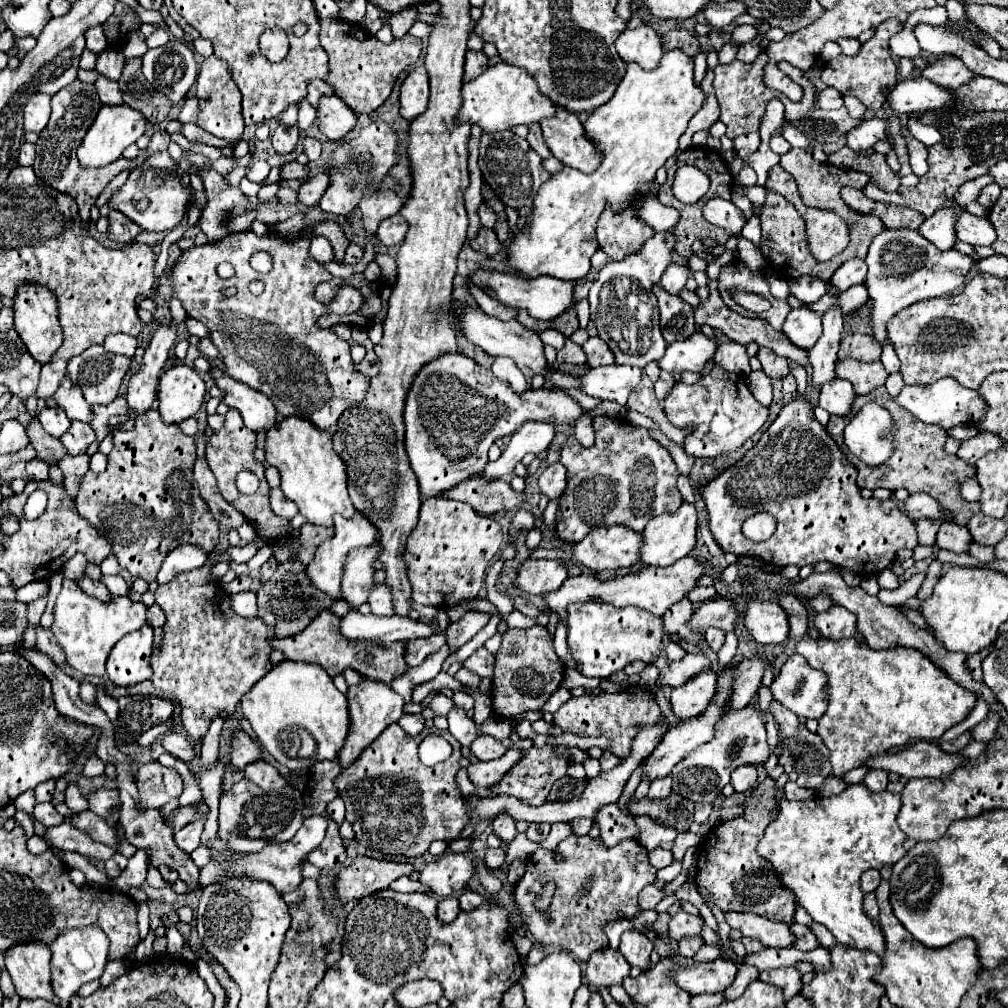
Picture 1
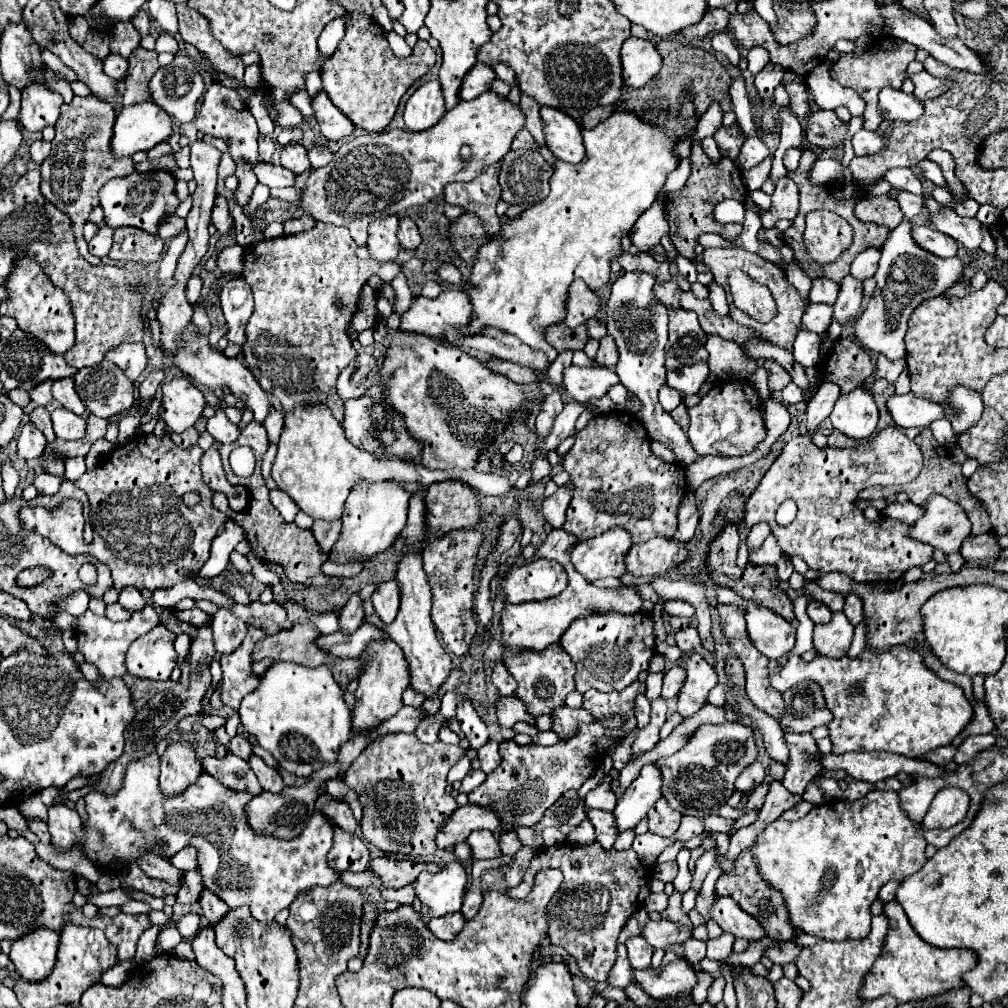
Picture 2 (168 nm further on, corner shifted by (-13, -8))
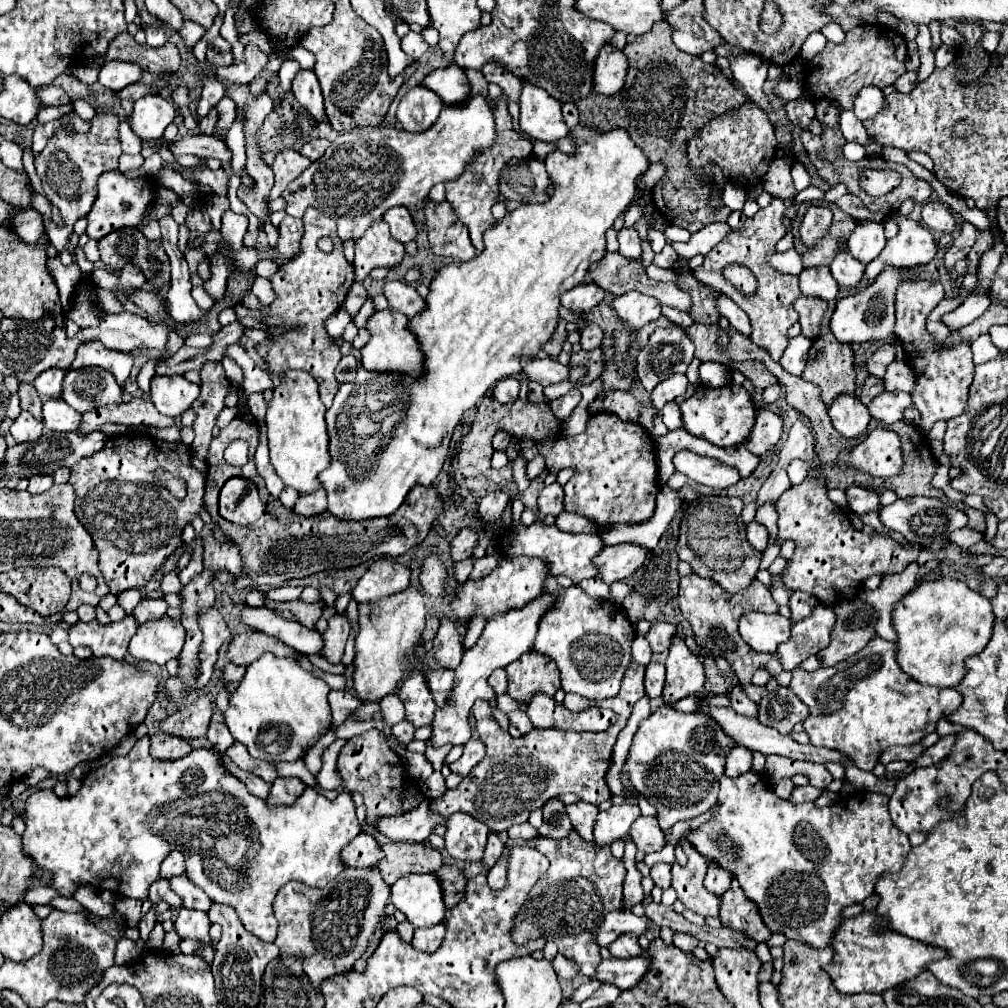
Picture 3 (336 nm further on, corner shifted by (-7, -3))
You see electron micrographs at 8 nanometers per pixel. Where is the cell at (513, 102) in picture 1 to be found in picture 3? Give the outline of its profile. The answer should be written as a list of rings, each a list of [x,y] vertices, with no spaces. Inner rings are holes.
[[[476,94],[468,102],[462,104],[448,104],[440,112],[438,120],[432,128],[426,132],[408,132],[394,126],[380,126],[380,128],[354,128],[350,132],[342,132],[332,140],[330,148],[324,152],[322,158],[312,162],[286,190],[284,198],[288,202],[286,214],[294,218],[302,218],[306,208],[316,208],[328,218],[332,218],[338,224],[338,236],[342,240],[358,240],[366,228],[384,216],[386,210],[394,206],[412,206],[420,204],[428,198],[428,192],[434,184],[450,182],[466,170],[470,164],[470,158],[474,154],[482,154],[482,150],[488,150],[494,146],[494,112],[488,106],[488,102]]]

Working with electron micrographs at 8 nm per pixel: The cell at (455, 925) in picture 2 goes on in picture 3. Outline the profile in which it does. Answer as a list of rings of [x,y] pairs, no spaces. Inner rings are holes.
[[[440,922],[438,926],[430,926],[430,928],[416,928],[412,944],[422,952],[434,952],[442,944],[444,934],[446,934],[444,922]]]

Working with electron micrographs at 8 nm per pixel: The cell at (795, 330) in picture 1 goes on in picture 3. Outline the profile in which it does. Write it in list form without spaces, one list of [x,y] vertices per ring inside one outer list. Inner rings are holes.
[[[796,336],[796,338],[790,338],[790,344],[784,352],[784,356],[780,358],[780,364],[786,372],[794,374],[794,376],[800,376],[806,362],[808,362],[808,350],[810,350],[812,342],[806,338],[806,336]]]

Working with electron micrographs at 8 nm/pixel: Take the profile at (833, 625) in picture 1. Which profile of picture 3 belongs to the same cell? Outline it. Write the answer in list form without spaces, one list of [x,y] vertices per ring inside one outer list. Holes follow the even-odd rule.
[[[818,604],[810,618],[800,620],[792,626],[792,636],[788,642],[778,646],[780,664],[784,670],[794,670],[808,656],[818,654],[830,644],[830,630],[834,630],[836,614],[834,606]]]

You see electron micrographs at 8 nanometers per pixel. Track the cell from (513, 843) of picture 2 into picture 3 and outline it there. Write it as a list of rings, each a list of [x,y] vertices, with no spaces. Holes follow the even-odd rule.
[[[490,832],[490,836],[488,836],[488,846],[486,846],[486,850],[484,850],[484,864],[486,864],[488,868],[492,868],[494,862],[500,858],[502,850],[504,850],[502,838],[500,838],[498,834]]]

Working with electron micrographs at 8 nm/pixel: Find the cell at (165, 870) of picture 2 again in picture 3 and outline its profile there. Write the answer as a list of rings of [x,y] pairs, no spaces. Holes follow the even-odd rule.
[[[184,874],[182,876],[174,876],[168,880],[172,890],[182,898],[182,906],[184,908],[196,908],[196,910],[208,910],[210,908],[210,898],[198,890],[198,886],[194,886]]]

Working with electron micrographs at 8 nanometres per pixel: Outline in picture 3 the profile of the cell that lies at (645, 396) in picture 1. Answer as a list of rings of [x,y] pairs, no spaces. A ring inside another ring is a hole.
[[[618,389],[608,390],[608,394],[604,398],[604,410],[618,414],[624,421],[637,423],[640,408],[641,403],[630,392],[622,392]]]

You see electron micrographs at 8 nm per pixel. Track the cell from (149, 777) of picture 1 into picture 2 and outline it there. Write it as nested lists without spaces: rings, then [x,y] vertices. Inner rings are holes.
[[[174,741],[160,757],[160,787],[166,795],[180,795],[180,791],[192,785],[202,771],[192,741]]]

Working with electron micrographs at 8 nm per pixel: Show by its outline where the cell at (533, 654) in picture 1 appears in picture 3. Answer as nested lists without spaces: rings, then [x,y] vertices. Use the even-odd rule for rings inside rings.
[[[528,652],[506,666],[508,694],[518,704],[528,704],[538,692],[554,696],[560,688],[560,670],[546,654]]]

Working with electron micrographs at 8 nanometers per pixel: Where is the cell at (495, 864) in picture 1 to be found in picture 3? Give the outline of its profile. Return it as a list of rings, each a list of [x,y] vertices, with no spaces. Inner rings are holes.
[[[452,814],[446,818],[446,852],[464,862],[480,862],[490,828],[468,814]]]

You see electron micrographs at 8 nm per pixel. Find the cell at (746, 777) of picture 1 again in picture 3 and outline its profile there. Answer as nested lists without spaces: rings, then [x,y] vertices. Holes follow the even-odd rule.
[[[736,746],[726,756],[726,776],[730,776],[730,778],[746,774],[750,770],[750,766],[752,766],[752,752],[742,746]]]

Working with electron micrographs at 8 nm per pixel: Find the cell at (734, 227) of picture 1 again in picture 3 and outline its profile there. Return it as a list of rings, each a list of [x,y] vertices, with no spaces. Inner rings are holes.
[[[724,182],[722,202],[724,202],[730,210],[742,210],[742,206],[744,206],[744,202],[746,202],[746,192],[742,190],[742,186],[734,186],[734,182]]]

